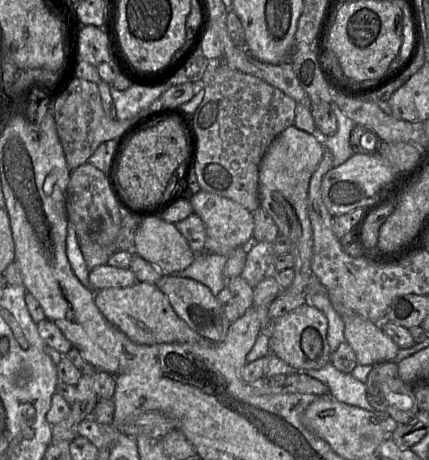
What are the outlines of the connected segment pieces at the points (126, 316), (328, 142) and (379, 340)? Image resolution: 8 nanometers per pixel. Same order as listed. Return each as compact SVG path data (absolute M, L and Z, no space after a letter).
M136 282L125 288L95 291L95 304L105 319L133 342L143 345L161 343L213 344L193 331L173 310L168 298L155 284Z
M335 104L334 112L338 123L336 133L333 136L326 136L316 128L312 135L332 154L333 167L337 167L345 163L354 154L349 139L356 123Z
M358 314L348 315L347 317L342 318L345 321L345 340L354 350L359 364L375 365L377 363L393 361L395 359L400 348L383 332L379 323L374 323Z

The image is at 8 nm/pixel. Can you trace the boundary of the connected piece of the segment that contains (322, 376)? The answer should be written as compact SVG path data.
M332 363L319 370L310 370L307 375L315 378L328 387L328 394L348 405L357 406L381 417L381 410L373 407L366 397L366 386L350 373L343 373Z

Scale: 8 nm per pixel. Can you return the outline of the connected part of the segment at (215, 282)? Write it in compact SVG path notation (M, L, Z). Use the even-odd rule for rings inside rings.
M203 251L195 255L192 264L175 276L192 278L207 286L214 296L217 296L226 286L224 268L228 257Z

